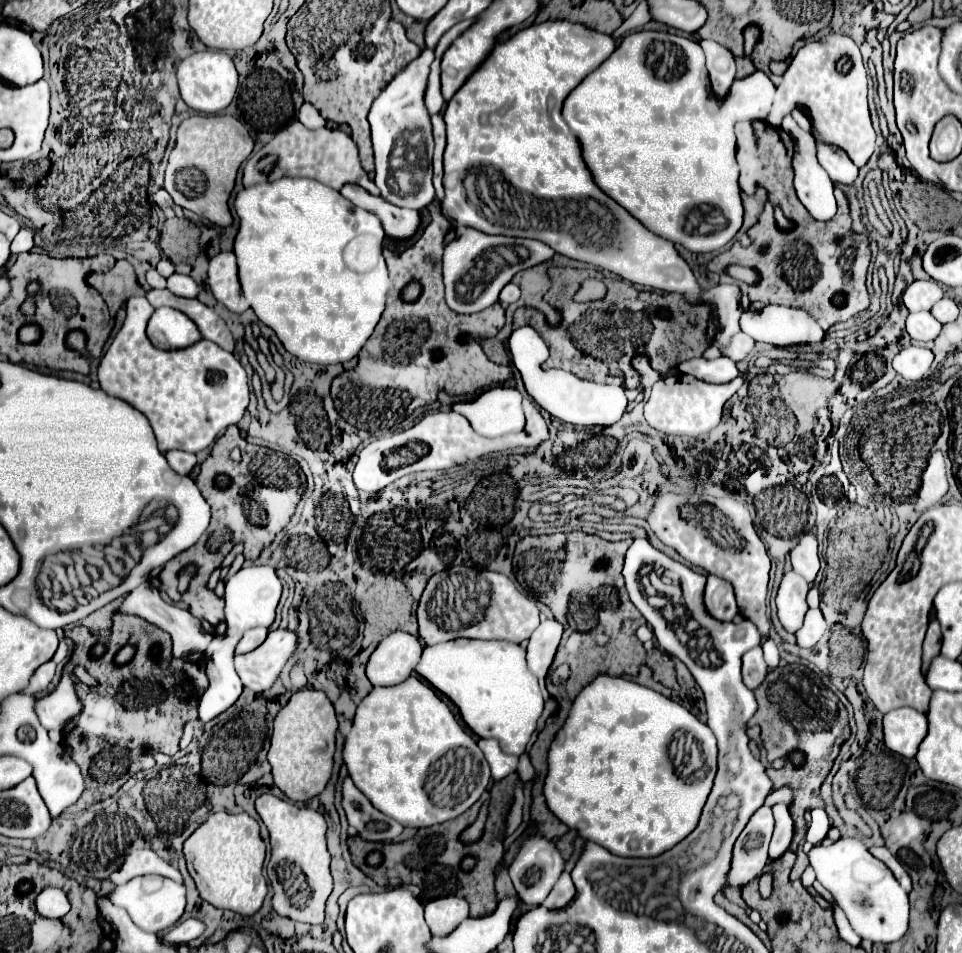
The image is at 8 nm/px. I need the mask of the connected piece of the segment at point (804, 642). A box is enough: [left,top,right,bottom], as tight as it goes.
[796,608,824,648]

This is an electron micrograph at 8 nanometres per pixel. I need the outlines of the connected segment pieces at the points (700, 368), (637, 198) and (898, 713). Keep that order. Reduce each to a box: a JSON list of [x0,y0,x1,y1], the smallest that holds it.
[[678,356,740,384],[562,32,774,252],[882,708,928,758]]

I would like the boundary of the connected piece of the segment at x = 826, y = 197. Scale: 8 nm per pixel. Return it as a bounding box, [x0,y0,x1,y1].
[780,114,836,220]

